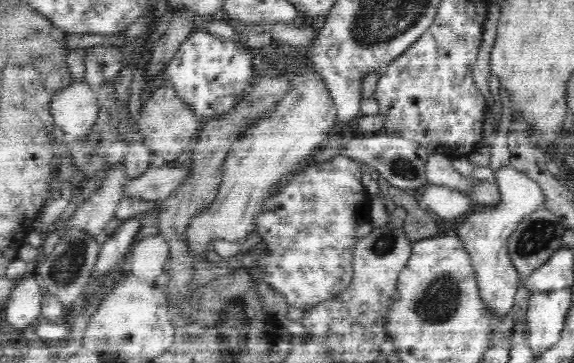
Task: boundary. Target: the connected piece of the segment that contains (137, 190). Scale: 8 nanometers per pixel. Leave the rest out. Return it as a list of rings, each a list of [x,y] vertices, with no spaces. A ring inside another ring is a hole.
[[[188,161],[181,167],[169,167],[168,165],[154,167],[152,164],[142,176],[128,179],[126,184],[123,184],[122,197],[140,198],[144,202],[162,202],[181,185],[188,173]]]

